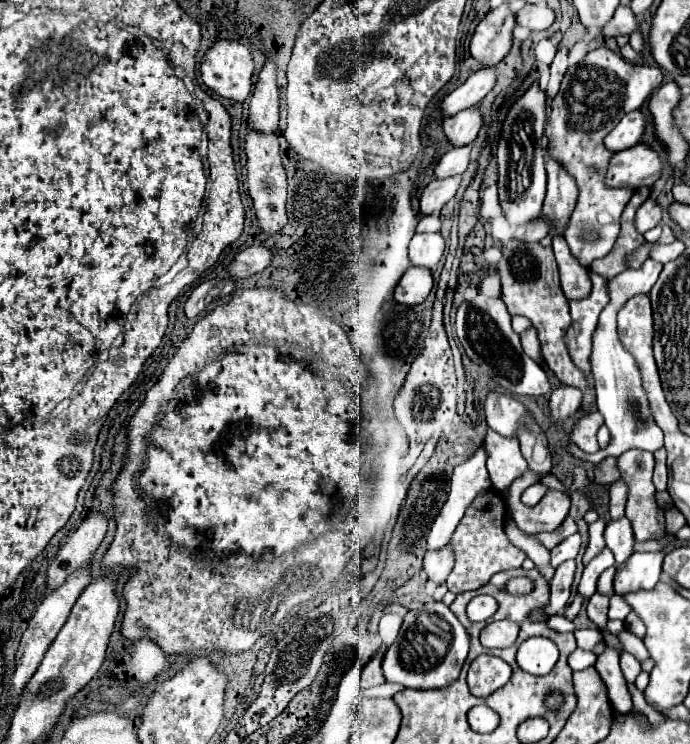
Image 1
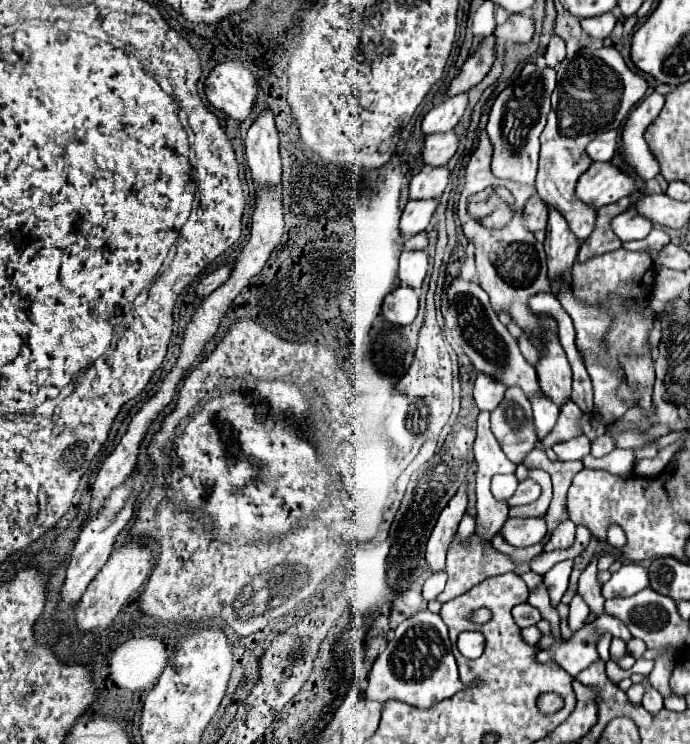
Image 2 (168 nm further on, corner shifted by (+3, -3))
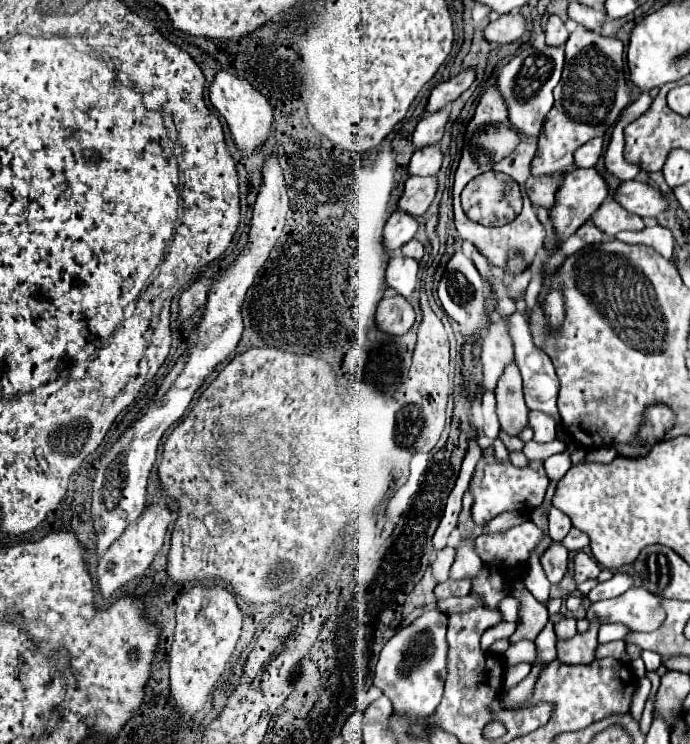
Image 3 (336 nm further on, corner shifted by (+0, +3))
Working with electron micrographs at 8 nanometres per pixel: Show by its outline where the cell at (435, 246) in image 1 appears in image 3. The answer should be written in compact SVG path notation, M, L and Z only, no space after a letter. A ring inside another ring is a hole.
M395 253L389 261L385 281L399 295L409 297L417 287L417 273L419 273L419 259Z

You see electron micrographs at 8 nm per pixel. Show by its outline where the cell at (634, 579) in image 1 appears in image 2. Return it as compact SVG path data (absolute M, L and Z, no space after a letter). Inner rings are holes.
M624 563L602 587L604 599L630 597L648 587L648 571L638 563Z

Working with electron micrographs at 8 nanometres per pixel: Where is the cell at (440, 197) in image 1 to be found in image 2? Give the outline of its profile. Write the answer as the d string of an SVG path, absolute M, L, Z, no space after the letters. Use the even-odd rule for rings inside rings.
M438 199L428 201L408 201L402 217L400 217L400 235L402 239L408 239L420 231L424 231L430 223L430 217L438 205Z

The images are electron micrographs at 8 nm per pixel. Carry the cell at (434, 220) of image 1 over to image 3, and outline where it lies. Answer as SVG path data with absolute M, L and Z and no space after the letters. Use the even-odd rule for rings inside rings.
M411 239L407 245L403 245L403 247L401 247L401 253L403 253L403 255L407 255L407 257L421 259L421 257L423 257L423 253L425 253L425 249L423 249L423 243L421 243L421 241Z

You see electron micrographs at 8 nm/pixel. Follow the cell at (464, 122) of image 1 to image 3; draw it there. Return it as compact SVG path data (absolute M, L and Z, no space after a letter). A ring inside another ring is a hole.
M427 145L427 149L417 149L409 163L409 175L437 175L443 163L443 153L439 145Z

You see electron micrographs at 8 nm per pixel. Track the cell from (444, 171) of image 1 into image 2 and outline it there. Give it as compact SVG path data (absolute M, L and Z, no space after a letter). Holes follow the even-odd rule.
M446 167L422 169L410 181L410 199L438 199L450 183L450 171Z

